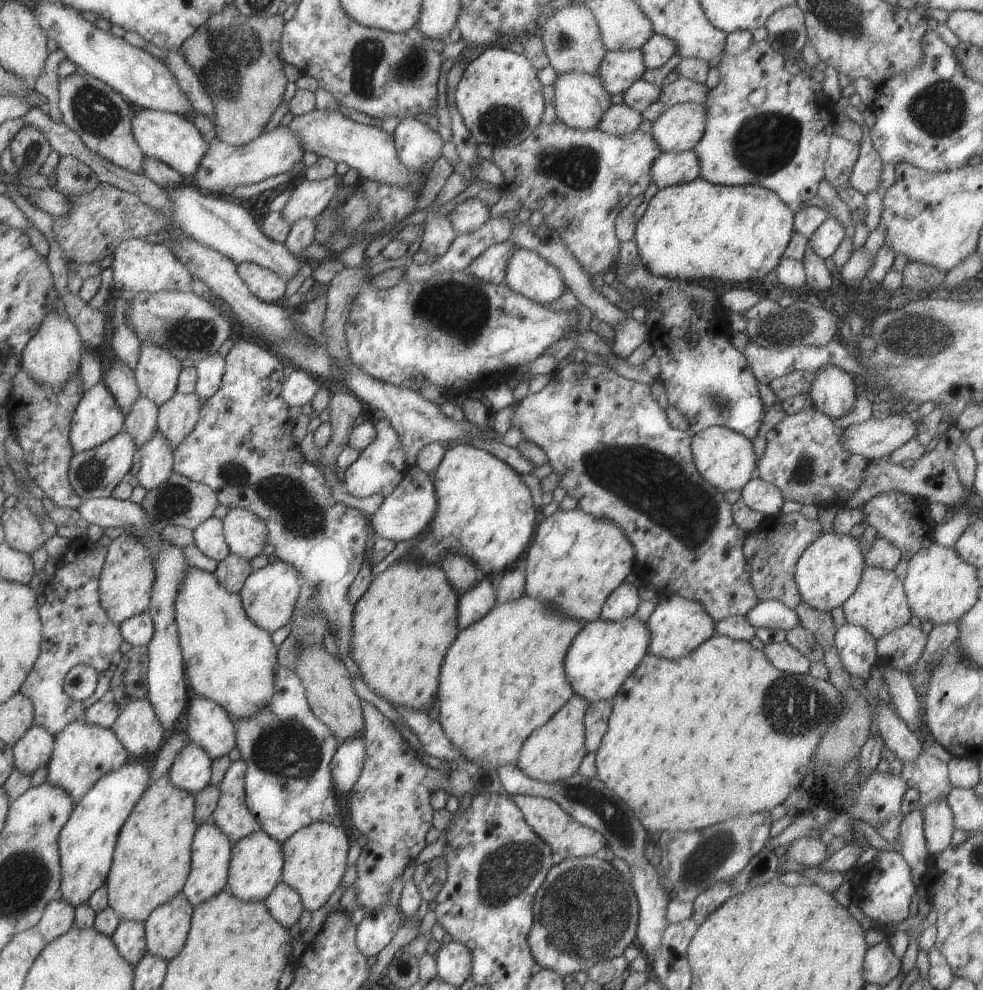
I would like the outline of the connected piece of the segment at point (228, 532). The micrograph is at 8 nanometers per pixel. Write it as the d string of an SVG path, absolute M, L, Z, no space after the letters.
M231 508L222 522L230 552L236 556L250 561L262 554L262 549L270 542L266 522L250 509Z

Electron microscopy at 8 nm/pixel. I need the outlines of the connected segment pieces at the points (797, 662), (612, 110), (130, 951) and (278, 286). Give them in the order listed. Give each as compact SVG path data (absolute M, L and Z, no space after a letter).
M788 641L770 642L765 645L763 653L766 658L779 670L790 674L808 674L811 662Z
M623 103L611 105L602 116L599 130L613 136L626 135L637 132L643 117L640 113Z
M121 920L111 936L120 956L133 967L147 953L144 924L145 922L136 922L136 920Z
M254 262L237 264L237 272L248 286L248 289L260 301L277 303L286 294L287 283L273 271L263 268Z

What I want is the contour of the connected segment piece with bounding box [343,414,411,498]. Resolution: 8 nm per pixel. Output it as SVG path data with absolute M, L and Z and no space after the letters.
M379 414L371 417L376 429L376 438L372 444L361 450L360 458L357 458L344 471L344 490L357 498L364 498L371 494L382 494L382 496L387 497L402 482L404 472L408 472L411 467L406 462L400 436L394 430L390 420Z

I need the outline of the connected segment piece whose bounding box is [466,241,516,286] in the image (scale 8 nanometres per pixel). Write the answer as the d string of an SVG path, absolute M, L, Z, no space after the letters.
M510 241L497 243L484 250L470 266L468 274L488 284L505 284L505 271L508 260L515 254L514 244Z

